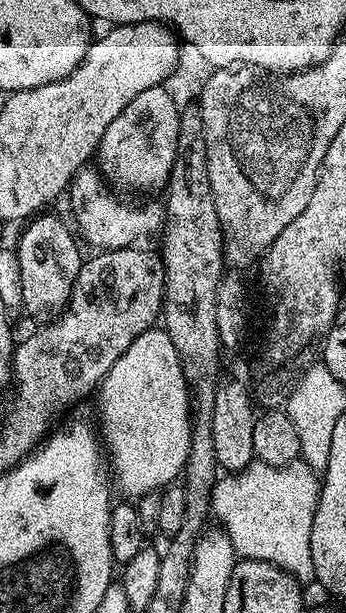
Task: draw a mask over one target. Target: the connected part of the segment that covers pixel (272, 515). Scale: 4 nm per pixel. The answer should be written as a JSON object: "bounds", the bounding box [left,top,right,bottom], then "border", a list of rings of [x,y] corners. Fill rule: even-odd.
{"bounds":[210,460,321,584],"border":[[[252,460],[244,470],[220,477],[211,489],[210,513],[216,518],[224,534],[229,536],[236,555],[240,559],[256,558],[289,572],[300,584],[310,583],[315,577],[313,552],[309,548],[309,536],[313,532],[313,516],[319,507],[321,478],[306,462],[290,462],[287,466],[270,466]]]}

